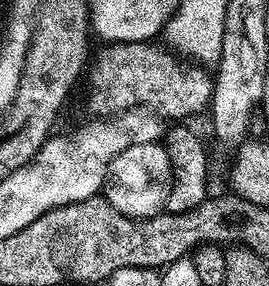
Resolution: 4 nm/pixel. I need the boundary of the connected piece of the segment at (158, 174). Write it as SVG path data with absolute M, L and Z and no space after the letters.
M140 143L137 147L121 151L121 155L117 155L113 163L109 163L107 181L101 193L109 204L121 211L121 215L142 219L156 217L166 210L172 187L171 157L166 148L159 143Z

